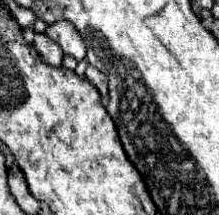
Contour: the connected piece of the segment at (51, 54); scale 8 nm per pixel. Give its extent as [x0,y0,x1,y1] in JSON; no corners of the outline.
[32,34,64,68]

